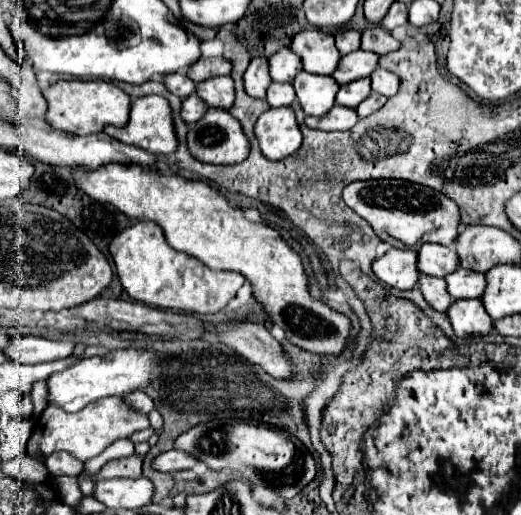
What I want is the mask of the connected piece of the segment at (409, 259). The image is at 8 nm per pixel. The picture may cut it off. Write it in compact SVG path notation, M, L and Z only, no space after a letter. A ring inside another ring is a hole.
M390 249L384 257L372 263L376 277L396 289L418 287L418 255L412 249Z

